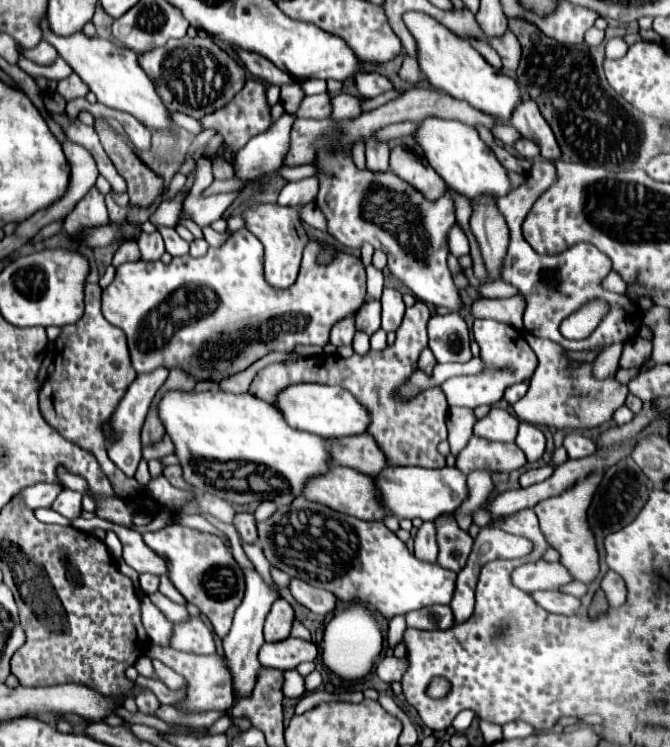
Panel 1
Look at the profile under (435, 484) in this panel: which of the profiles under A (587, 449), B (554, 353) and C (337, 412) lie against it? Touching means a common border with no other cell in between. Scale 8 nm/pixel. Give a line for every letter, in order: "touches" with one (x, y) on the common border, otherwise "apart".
A: apart
B: apart
C: apart

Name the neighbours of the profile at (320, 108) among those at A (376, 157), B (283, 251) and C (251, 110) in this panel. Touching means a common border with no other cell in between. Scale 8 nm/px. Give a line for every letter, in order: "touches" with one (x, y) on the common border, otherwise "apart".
A: apart
B: apart
C: apart

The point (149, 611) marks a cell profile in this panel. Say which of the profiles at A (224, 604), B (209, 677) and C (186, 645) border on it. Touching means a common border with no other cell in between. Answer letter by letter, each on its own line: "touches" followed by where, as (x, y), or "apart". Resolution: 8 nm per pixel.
A: apart
B: touches (159, 645)
C: touches (172, 635)

